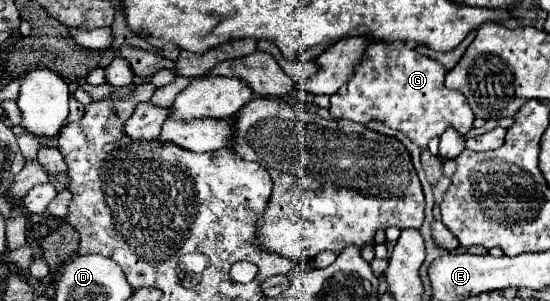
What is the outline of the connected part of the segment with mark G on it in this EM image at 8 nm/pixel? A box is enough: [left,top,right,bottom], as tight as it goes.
[329,41,475,149]

